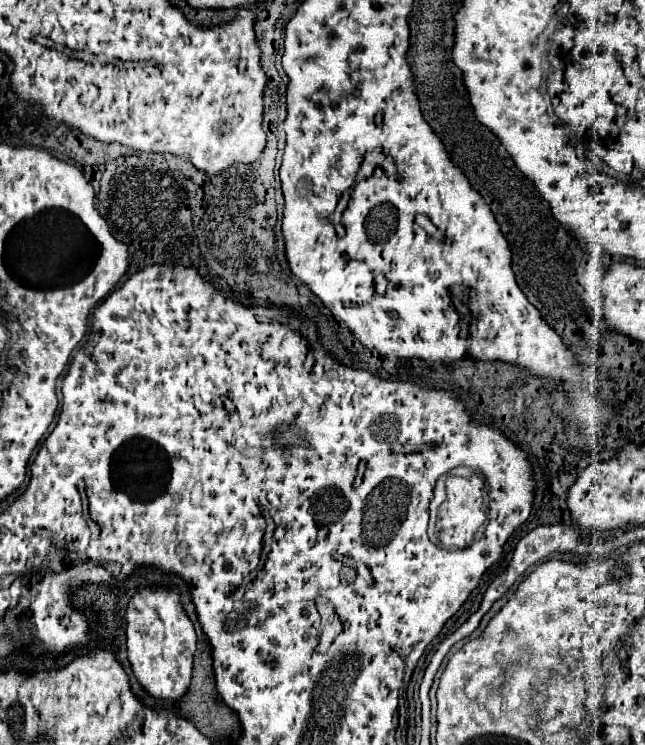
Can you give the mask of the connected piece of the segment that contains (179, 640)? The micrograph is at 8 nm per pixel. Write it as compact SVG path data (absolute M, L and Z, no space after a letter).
M153 590L153 592L135 592L127 608L127 658L137 682L149 692L149 696L159 700L179 700L191 684L193 674L193 654L195 654L195 628L187 618L181 598L171 590Z

